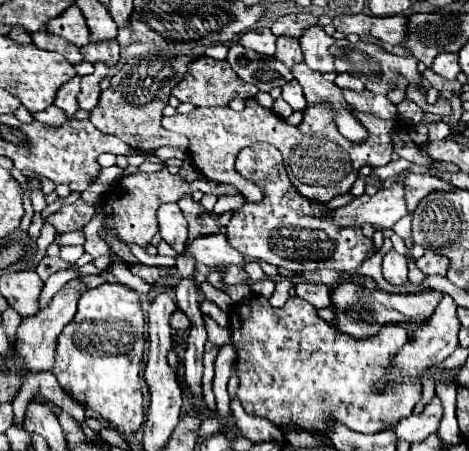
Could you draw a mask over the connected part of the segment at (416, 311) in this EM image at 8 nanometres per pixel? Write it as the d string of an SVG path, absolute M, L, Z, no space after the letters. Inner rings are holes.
M341 283L335 289L331 289L331 307L335 309L335 321L331 325L353 339L375 337L377 325L389 323L423 325L433 315L441 299L443 295L439 291L421 291L415 295L391 295L381 289L365 289L357 283Z

